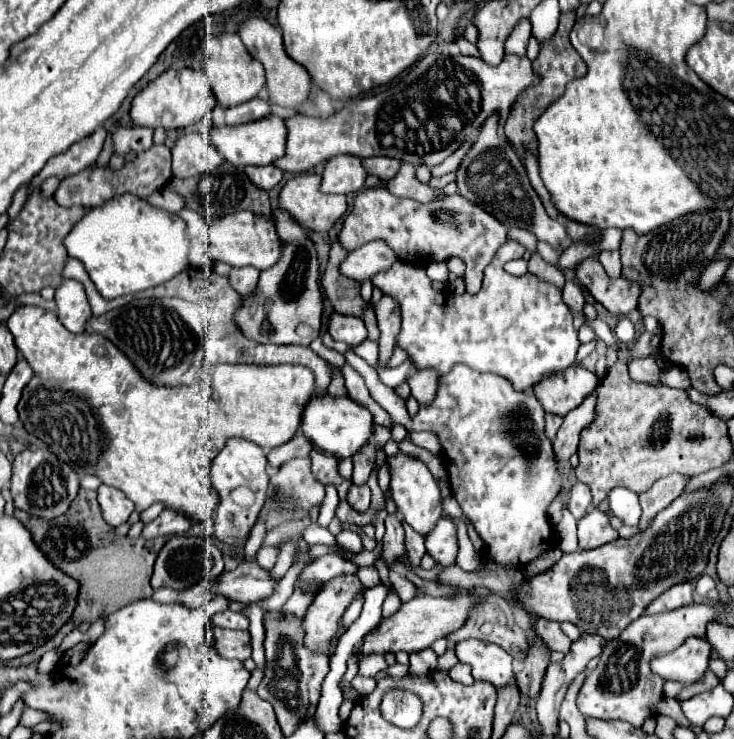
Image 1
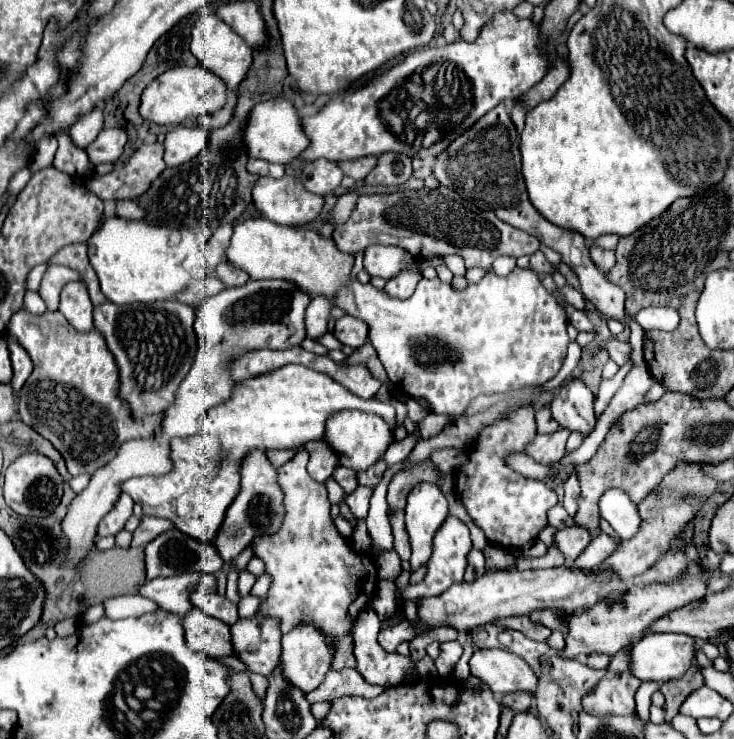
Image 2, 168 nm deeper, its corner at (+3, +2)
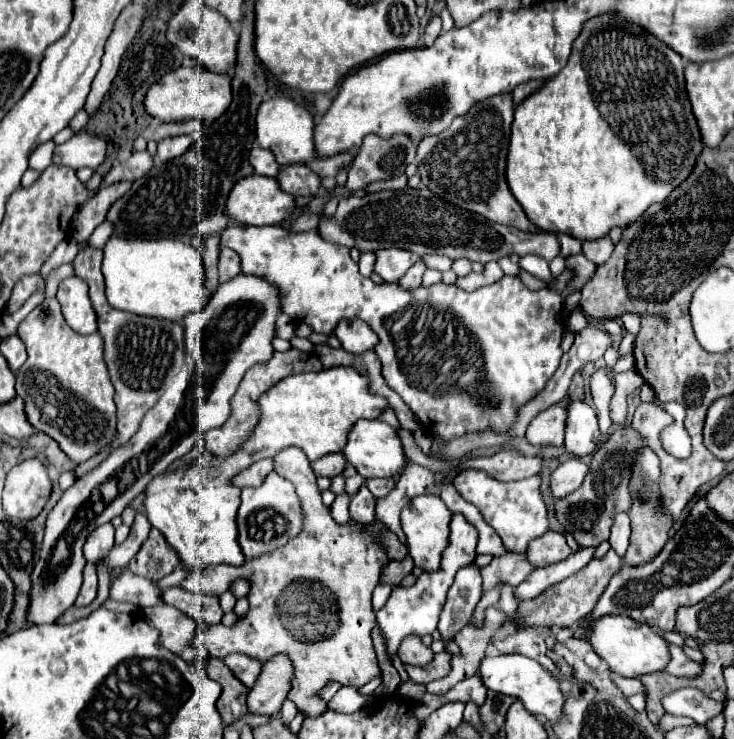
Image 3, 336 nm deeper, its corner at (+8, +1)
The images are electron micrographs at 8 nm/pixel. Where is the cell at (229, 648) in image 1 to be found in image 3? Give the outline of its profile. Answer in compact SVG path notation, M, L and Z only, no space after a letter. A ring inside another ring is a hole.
M158 605L158 609L144 609L146 621L162 633L162 645L172 653L180 655L188 645L194 643L206 625L196 623L190 615L174 609L170 605Z

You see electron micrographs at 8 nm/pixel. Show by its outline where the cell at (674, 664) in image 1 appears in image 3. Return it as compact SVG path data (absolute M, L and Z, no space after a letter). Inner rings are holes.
M604 615L590 625L590 645L594 651L610 665L610 669L622 677L642 677L648 673L664 671L670 661L668 641L662 633L652 629L646 623L638 623L630 617L620 615Z

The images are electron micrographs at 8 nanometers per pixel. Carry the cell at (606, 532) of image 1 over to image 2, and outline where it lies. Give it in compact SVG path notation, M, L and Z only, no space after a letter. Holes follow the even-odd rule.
M571 526L571 528L563 528L559 532L555 532L553 536L553 546L561 550L561 554L565 556L565 560L575 560L583 548L591 542L591 534L581 528L581 526Z

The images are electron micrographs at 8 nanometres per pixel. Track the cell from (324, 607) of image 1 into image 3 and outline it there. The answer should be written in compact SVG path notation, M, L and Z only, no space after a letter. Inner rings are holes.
M276 655L266 661L258 681L248 693L248 709L256 715L274 715L280 711L294 681L294 663L288 655Z

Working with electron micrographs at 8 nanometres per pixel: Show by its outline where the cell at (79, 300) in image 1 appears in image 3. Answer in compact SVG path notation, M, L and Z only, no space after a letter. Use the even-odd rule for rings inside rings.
M68 277L60 283L56 293L58 303L62 305L62 315L66 323L82 335L94 333L96 327L96 313L88 299L86 283L80 277Z

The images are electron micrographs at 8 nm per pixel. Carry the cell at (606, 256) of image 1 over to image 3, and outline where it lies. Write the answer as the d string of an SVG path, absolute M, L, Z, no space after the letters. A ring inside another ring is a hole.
M604 237L602 241L582 241L582 253L584 257L588 257L592 263L596 265L602 265L610 259L612 255L612 241L608 237Z

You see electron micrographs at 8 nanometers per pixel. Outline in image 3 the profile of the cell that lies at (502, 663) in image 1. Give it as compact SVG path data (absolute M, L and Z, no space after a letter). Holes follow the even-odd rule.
M496 655L496 657L484 657L478 669L478 675L482 683L490 691L506 693L512 697L518 697L522 705L532 713L532 715L544 715L550 723L558 721L562 715L562 693L558 689L558 683L554 677L536 661L524 657L524 655Z

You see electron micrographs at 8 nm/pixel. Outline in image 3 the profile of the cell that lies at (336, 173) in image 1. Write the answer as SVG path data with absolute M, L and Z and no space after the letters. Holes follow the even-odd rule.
M288 165L278 173L280 187L294 197L314 197L320 193L320 177L308 165Z

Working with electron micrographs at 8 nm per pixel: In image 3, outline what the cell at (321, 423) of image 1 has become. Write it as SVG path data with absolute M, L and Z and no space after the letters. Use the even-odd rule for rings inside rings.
M360 419L348 433L346 445L342 449L346 461L364 477L398 477L402 465L404 465L404 449L398 439L398 433L394 433L394 427L380 419Z

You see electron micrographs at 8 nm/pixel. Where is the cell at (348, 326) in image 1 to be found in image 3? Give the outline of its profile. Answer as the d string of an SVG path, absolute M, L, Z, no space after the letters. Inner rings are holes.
M362 319L340 321L334 329L334 335L342 343L342 349L346 349L348 353L354 353L354 355L364 353L378 343L376 333Z

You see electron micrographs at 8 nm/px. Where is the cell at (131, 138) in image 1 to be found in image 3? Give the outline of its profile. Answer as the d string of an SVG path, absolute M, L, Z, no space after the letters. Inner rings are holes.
M76 133L66 143L56 145L52 163L80 169L90 167L96 169L106 159L106 139L90 135L90 133Z

